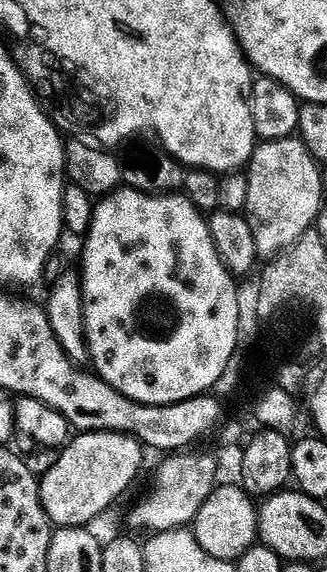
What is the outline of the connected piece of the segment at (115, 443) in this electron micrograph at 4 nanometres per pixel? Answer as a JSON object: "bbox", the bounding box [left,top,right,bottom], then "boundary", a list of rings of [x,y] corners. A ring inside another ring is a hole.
{"bbox":[39,432,147,528],"boundary":[[[82,432],[80,434],[74,435],[70,439],[69,443],[64,445],[57,452],[57,461],[55,466],[51,466],[51,470],[47,470],[45,476],[40,477],[39,485],[41,492],[41,505],[43,510],[47,514],[50,525],[56,526],[57,528],[83,528],[92,525],[92,520],[97,520],[129,487],[133,484],[133,479],[141,472],[141,463],[145,460],[145,455],[147,455],[146,449],[143,447],[141,441],[136,440],[134,436],[129,436],[125,432]]]}

